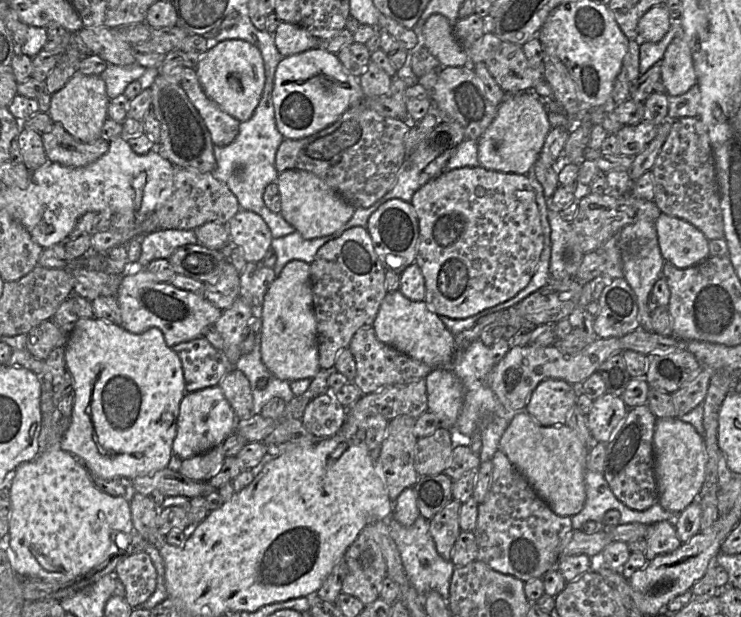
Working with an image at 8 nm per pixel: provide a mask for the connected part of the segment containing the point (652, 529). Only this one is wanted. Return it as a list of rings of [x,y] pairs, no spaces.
[[[669,520],[649,525],[645,540],[647,546],[645,556],[648,561],[653,560],[658,555],[673,552],[682,544],[675,525]]]

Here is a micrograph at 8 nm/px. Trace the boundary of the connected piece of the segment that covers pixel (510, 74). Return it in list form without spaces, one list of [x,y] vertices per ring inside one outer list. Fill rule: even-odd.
[[[484,33],[468,50],[467,56],[473,65],[483,63],[496,83],[506,94],[533,91],[544,80],[544,62],[539,69],[532,68],[522,51],[522,47],[499,39],[494,33]]]

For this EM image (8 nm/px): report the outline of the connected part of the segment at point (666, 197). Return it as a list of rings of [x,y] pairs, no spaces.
[[[698,117],[673,121],[652,167],[654,203],[666,215],[686,220],[708,240],[724,238],[720,188],[706,126]]]

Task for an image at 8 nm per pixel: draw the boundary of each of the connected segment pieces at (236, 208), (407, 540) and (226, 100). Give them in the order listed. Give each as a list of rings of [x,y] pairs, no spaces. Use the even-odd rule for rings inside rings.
[[[174,167],[174,191],[172,195],[137,225],[137,235],[145,236],[166,229],[194,230],[208,222],[227,224],[240,210],[240,204],[232,191],[211,172]]]
[[[420,515],[409,527],[402,526],[391,518],[387,521],[390,526],[390,535],[399,550],[401,561],[410,584],[422,597],[430,590],[435,590],[447,601],[455,565],[452,561],[444,560],[438,554],[429,531],[430,520]]]
[[[241,39],[221,41],[201,57],[196,74],[205,94],[223,111],[240,122],[253,116],[266,79],[264,61],[256,46]]]

